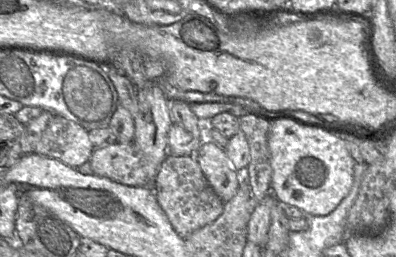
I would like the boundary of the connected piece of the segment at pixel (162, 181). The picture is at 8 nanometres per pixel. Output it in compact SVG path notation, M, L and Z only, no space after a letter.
M168 155L153 182L158 203L175 231L187 238L194 231L214 222L223 212L224 202L215 193L193 155Z

